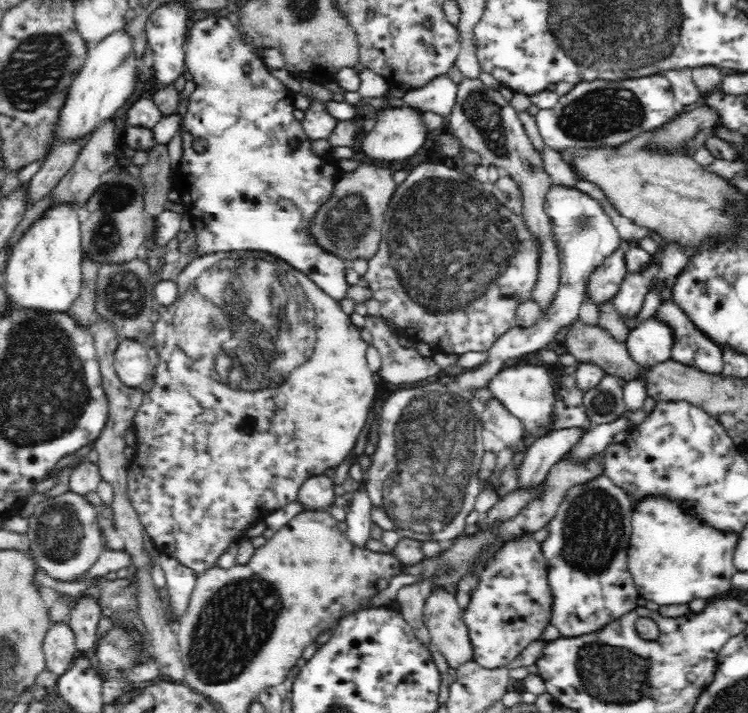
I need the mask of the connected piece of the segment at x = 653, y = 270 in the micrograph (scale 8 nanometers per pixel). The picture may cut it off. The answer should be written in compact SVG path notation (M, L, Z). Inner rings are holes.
M656 257L653 262L655 263L650 268L639 273L628 273L624 277L619 291L612 300L620 316L626 317L626 319L635 319L639 315L645 296L649 293L650 283L648 282L658 271Z

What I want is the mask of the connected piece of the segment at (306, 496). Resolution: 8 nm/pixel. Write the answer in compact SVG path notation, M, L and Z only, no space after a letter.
M318 475L305 480L305 483L300 487L298 501L303 504L304 510L330 513L343 526L347 513L342 507L334 506L332 503L334 497L332 478Z

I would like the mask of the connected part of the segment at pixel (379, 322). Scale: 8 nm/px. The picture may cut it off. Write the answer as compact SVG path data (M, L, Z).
M370 315L365 316L365 328L368 332L372 334L372 346L377 348L380 357L381 357L381 367L378 370L380 372L380 376L382 376L382 380L386 382L386 384L390 384L390 386L406 386L410 387L410 384L414 384L415 382L422 382L422 380L430 380L430 379L439 379L439 372L442 370L440 366L434 361L433 357L424 357L418 353L412 347L404 348L400 343L400 338L398 338L398 333L392 331L387 321L384 320L383 317L373 317Z

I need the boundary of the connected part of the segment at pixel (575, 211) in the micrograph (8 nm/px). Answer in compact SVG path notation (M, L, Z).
M552 185L546 194L543 207L545 213L551 218L553 231L558 240L557 249L561 265L558 290L554 298L550 300L550 306L543 310L540 320L534 326L511 328L489 348L487 359L479 367L464 370L450 379L448 384L455 392L466 395L468 392L486 388L510 360L538 349L546 349L550 343L561 337L564 329L578 317L582 298L587 292L586 281L589 276L618 250L621 243L620 234L612 224L612 220L604 214L602 206L588 194L584 194L577 188Z

